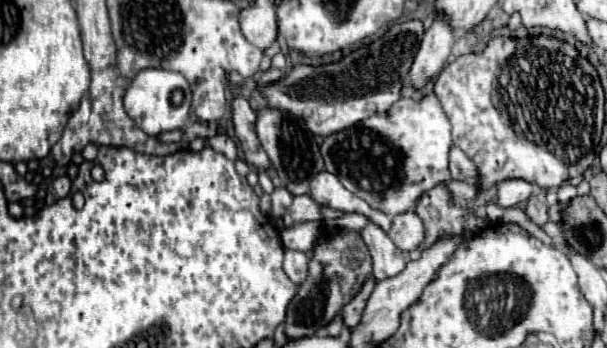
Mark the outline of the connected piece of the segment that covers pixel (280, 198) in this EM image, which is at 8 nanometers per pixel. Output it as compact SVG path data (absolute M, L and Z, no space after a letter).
M275 188L275 192L271 194L271 200L273 200L273 208L271 208L273 216L281 218L293 202L293 194L287 188Z

